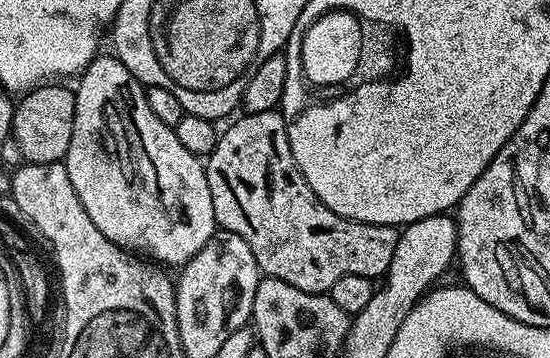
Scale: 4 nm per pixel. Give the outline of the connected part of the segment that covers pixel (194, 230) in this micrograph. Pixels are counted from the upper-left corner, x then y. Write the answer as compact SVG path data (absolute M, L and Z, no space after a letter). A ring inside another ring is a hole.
M111 53L103 54L92 59L92 63L79 75L80 83L75 83L74 86L76 92L74 136L70 136L70 148L66 159L70 184L74 184L74 192L78 192L78 200L82 204L82 208L86 208L86 216L90 216L90 220L94 220L94 228L98 228L98 232L102 232L102 236L106 236L106 240L110 240L116 246L137 256L143 256L153 263L163 264L165 267L183 267L185 262L190 261L210 241L218 229L214 216L214 200L210 200L210 184L205 163L182 145L173 127L162 124L162 120L158 120L158 116L154 116L148 103L145 87L132 75L130 68L126 68L126 64L122 64L119 58Z

